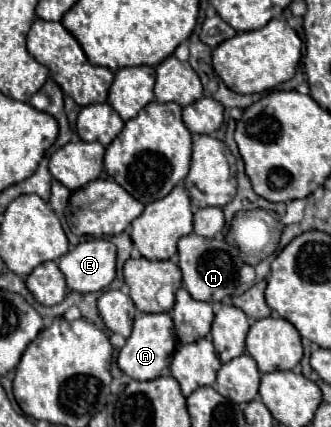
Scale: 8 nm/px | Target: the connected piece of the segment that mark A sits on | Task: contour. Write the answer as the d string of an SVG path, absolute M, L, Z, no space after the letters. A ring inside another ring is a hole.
M137 313L135 323L133 323L133 333L127 339L125 347L119 351L117 365L121 367L125 375L137 381L151 381L159 377L171 365L175 347L177 347L177 337L175 337L175 329L173 329L173 321L169 313L153 313L153 315Z

